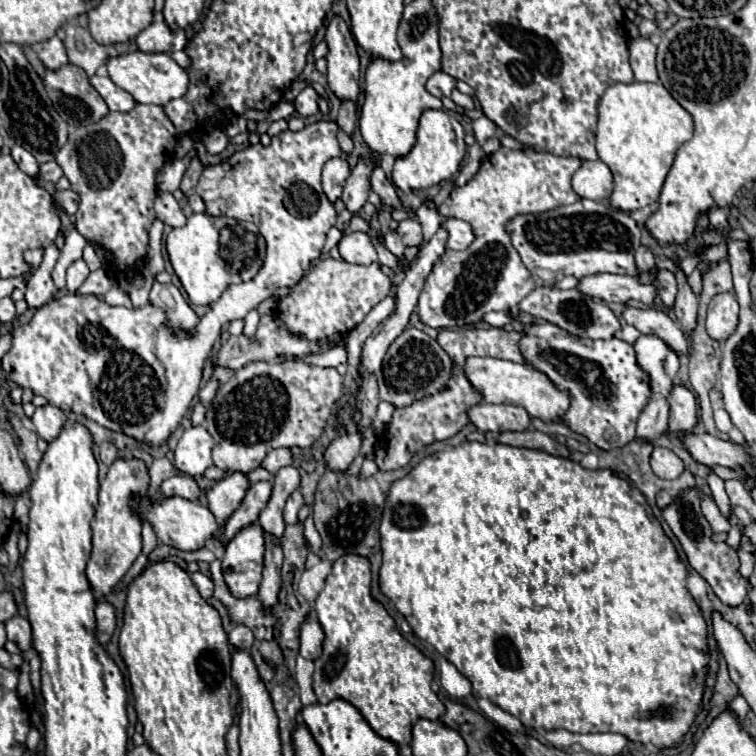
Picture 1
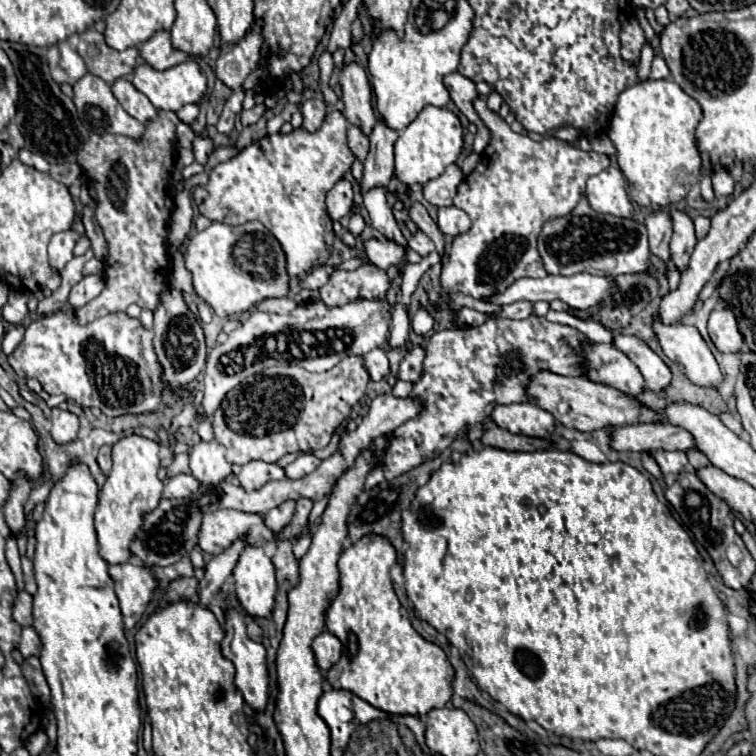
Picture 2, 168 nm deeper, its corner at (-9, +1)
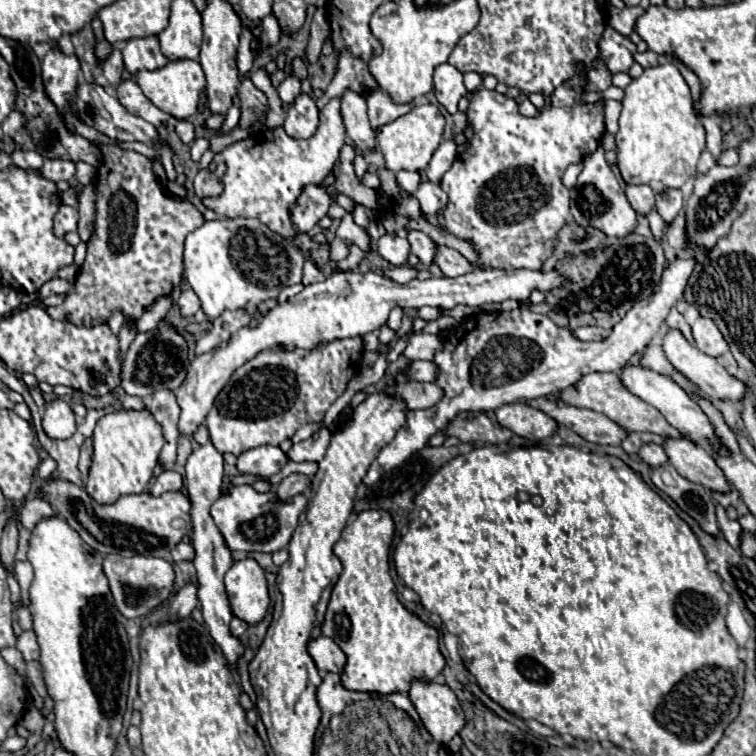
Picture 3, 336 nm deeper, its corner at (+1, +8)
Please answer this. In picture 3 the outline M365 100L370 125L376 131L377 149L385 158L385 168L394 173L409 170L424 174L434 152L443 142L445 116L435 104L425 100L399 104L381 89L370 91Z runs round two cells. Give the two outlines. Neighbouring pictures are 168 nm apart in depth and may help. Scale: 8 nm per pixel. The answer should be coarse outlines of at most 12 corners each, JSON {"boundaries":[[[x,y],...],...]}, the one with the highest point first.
{"boundaries":[[[381,89],[365,100],[373,129],[400,118],[418,103],[399,104]],[[435,104],[375,129],[385,168],[424,174],[446,125]]]}

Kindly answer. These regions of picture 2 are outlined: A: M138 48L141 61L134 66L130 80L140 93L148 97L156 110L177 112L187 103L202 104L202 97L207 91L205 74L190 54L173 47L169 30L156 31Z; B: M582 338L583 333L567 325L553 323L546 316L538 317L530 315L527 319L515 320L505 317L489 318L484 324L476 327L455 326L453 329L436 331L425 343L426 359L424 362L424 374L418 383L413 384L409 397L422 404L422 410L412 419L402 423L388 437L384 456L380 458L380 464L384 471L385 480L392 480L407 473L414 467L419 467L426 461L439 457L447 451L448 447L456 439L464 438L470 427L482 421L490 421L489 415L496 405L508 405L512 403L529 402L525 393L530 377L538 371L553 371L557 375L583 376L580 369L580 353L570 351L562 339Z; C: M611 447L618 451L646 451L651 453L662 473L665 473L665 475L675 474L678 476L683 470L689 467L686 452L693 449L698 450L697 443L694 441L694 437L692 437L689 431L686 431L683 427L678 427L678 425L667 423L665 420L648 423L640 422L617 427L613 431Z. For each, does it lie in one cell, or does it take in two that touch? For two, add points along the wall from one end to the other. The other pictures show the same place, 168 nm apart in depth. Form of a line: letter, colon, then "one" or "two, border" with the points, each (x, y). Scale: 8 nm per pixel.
A: two, border (189, 58), (161, 70), (148, 62), (141, 61)
B: one
C: two, border (685, 452), (678, 449), (666, 450), (658, 448), (652, 453)

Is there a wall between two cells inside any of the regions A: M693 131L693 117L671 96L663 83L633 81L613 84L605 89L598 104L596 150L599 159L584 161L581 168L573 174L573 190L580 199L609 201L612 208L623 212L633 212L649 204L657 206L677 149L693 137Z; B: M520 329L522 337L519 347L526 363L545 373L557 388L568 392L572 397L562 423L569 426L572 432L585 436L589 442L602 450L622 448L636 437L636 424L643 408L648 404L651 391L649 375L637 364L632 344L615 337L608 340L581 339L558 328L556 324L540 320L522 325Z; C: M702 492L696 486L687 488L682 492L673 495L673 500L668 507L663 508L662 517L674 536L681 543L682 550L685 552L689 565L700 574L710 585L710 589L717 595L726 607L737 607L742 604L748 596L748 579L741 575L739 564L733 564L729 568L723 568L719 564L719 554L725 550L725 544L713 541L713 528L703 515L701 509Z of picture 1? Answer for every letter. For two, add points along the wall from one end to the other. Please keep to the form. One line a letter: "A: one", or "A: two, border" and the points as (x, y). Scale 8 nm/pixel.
A: two, border (599, 159), (612, 173), (613, 189), (609, 200)
B: one
C: one

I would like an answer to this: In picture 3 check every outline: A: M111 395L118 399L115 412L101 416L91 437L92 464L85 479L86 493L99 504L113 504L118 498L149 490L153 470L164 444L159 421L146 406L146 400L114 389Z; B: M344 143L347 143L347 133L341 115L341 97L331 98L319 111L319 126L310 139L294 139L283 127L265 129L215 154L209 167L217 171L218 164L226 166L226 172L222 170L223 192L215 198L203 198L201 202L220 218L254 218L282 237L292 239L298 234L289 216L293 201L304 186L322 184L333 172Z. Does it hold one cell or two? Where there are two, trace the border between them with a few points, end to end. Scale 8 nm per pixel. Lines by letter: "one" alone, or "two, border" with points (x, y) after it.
A: two, border (118, 407), (132, 408), (145, 407)
B: one

